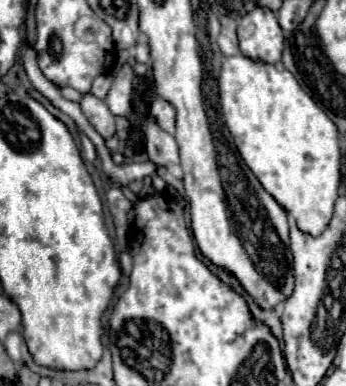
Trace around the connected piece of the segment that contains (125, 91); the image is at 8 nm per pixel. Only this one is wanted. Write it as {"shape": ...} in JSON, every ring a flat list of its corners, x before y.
{"shape":[[125,63,115,81,113,81,113,87,105,99,105,103,109,105,111,113,113,115,127,115,127,111,131,109,131,93,133,93,133,87,131,87,131,81,133,81,133,69]]}

